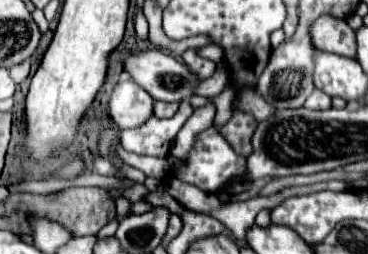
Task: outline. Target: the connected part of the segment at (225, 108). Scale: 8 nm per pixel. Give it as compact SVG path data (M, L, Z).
M228 85L221 94L210 98L210 102L215 105L216 110L219 113L219 121L215 121L216 125L222 126L230 119L234 96L235 92L233 87Z

